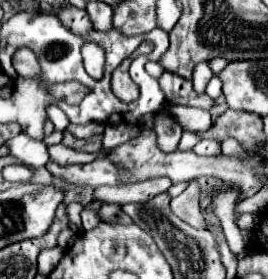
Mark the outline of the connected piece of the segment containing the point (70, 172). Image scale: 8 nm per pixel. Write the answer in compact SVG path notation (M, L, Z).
M98 157L86 165L58 165L50 161L48 171L76 187L98 187L98 185L120 185L118 183L118 169L108 161L108 157Z

